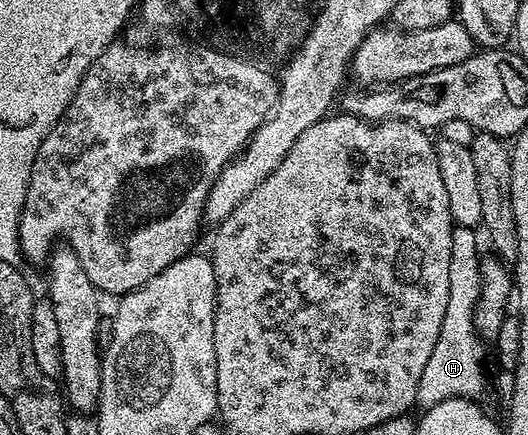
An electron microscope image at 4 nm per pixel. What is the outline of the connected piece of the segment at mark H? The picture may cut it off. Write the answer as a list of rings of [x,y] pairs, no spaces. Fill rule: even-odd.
[[[455,227],[453,230],[453,249],[449,257],[449,305],[445,305],[445,321],[441,321],[441,333],[437,337],[437,345],[433,345],[433,354],[425,364],[421,373],[421,385],[417,385],[416,404],[426,409],[433,405],[441,405],[441,401],[450,399],[478,400],[479,394],[487,387],[487,367],[483,364],[483,358],[488,358],[489,351],[485,348],[485,340],[479,336],[475,327],[475,306],[481,293],[481,273],[479,272],[479,261],[481,250],[479,243],[475,240],[476,232],[470,227]]]

